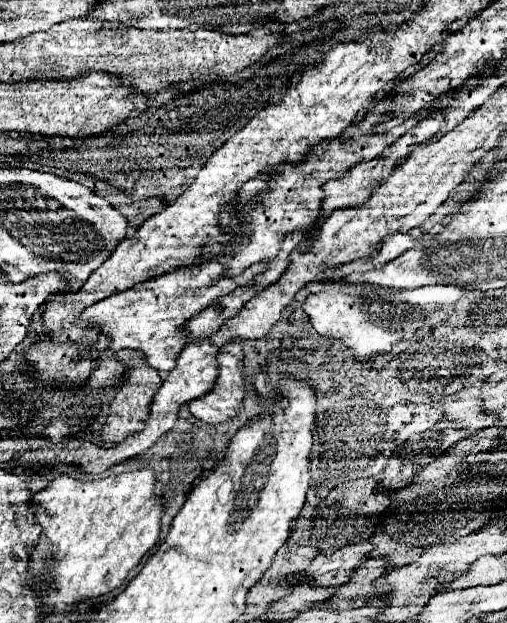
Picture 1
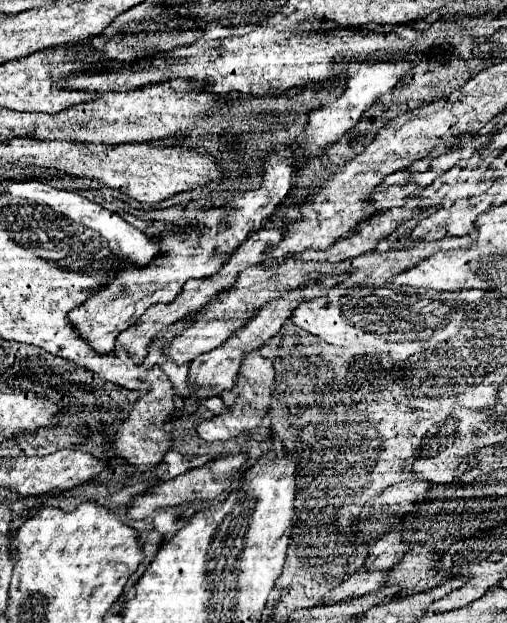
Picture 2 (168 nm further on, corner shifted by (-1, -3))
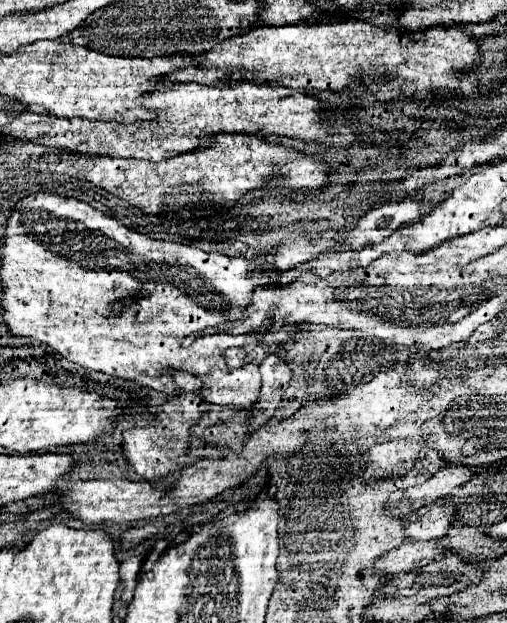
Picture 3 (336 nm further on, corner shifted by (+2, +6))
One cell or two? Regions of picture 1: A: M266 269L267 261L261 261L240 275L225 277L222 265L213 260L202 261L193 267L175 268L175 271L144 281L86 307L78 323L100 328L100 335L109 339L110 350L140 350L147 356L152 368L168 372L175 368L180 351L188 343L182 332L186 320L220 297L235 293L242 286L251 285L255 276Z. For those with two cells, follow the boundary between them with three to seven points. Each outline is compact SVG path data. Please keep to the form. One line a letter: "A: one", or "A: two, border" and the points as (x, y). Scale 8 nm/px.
A: one

